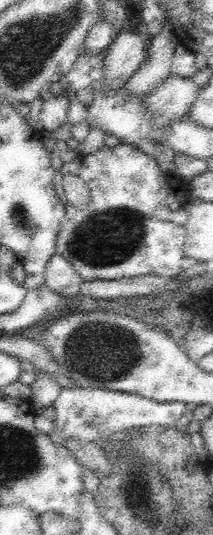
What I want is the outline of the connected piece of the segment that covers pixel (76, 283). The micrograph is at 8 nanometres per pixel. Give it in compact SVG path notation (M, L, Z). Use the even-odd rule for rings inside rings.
M55 253L46 268L45 283L62 296L74 296L83 281L73 267L60 254Z

